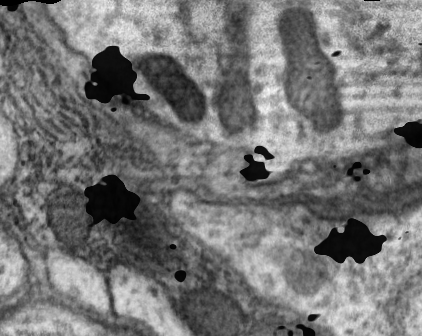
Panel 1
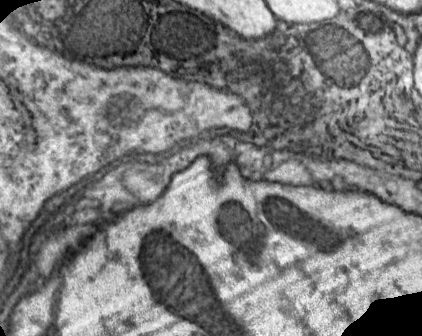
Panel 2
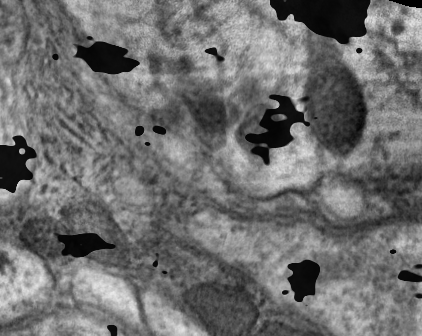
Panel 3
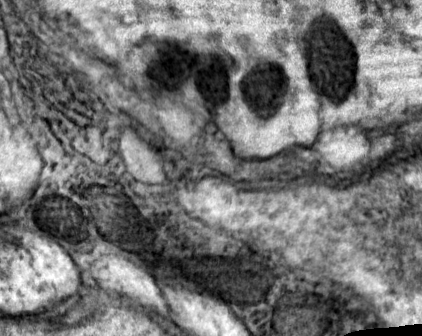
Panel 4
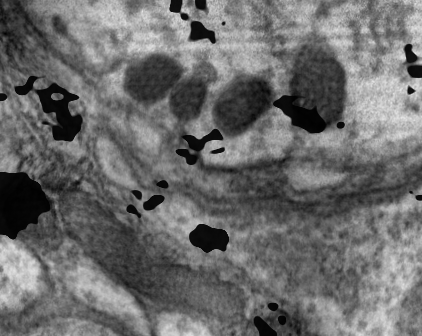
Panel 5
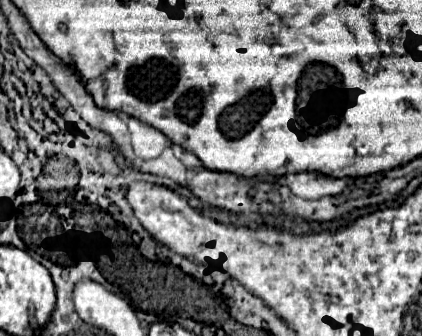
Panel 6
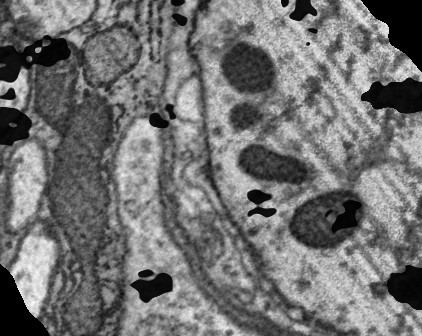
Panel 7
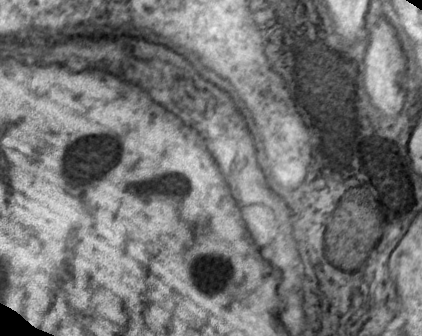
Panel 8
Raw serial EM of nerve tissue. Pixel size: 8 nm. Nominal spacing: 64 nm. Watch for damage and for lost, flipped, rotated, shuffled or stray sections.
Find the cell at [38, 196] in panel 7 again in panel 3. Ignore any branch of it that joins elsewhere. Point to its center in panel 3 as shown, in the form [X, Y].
[94, 287]

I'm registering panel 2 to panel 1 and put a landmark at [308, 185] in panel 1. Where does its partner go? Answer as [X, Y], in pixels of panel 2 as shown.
[151, 183]

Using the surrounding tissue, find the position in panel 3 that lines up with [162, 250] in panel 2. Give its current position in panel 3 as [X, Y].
[337, 124]

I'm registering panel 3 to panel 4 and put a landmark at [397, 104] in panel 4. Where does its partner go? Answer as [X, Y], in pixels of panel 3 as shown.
[403, 167]

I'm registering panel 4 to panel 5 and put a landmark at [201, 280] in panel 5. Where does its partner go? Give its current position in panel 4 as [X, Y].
[221, 270]

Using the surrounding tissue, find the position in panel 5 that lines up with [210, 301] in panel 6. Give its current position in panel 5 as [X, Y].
[218, 300]

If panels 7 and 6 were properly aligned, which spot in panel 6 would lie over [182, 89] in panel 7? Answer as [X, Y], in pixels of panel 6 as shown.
[130, 145]

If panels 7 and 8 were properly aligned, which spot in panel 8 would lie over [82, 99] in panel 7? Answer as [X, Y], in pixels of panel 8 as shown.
[358, 178]

